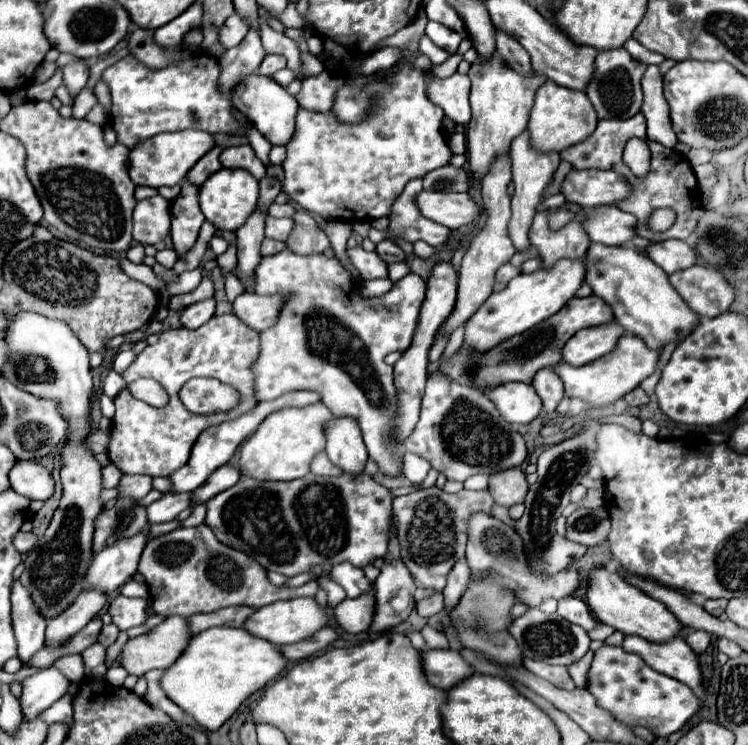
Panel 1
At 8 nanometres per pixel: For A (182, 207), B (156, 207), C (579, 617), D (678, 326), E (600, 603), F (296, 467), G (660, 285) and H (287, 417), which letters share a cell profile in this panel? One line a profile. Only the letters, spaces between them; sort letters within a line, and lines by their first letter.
A
B
C
D G
E
F H

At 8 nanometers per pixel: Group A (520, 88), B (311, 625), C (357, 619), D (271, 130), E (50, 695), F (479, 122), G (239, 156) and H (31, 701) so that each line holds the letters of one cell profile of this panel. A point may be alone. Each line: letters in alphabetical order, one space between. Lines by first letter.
A F
B
C
D
E H
G

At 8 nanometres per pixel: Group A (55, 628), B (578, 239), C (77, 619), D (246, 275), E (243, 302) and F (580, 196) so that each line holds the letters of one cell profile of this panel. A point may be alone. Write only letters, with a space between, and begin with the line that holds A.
A C
B
D
E
F

